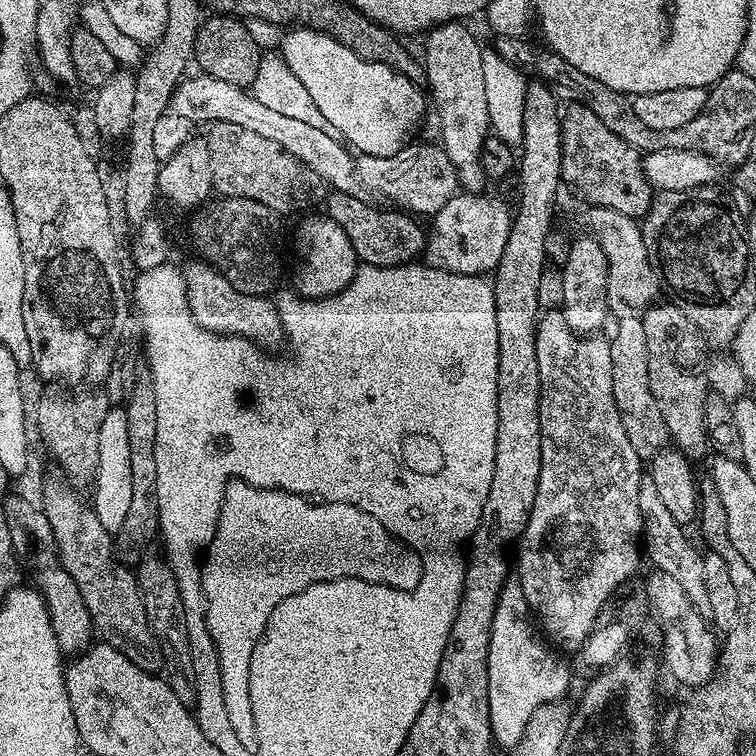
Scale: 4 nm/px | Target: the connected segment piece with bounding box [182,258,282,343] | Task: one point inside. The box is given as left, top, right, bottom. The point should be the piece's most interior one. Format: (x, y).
(216, 306)

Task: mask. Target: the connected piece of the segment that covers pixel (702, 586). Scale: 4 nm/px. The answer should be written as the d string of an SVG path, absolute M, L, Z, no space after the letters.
M650 478L640 481L638 508L642 510L642 518L644 519L642 544L646 549L647 559L649 556L656 563L655 567L659 571L670 574L670 578L674 578L674 582L678 582L678 586L682 586L686 598L701 616L710 617L710 602L706 595L706 582L702 574L704 557L701 549L696 549L688 541L688 536L684 533L687 531L678 522L674 522L674 518L662 502L662 497L658 494L658 489L654 487L654 482Z

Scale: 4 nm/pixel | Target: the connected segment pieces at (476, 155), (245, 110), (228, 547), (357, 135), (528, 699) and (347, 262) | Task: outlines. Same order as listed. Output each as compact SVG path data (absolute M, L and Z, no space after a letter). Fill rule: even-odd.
M449 22L431 29L427 33L428 45L424 48L422 63L427 87L432 87L432 96L440 111L442 150L455 166L461 185L469 193L480 194L486 185L482 157L492 119L486 106L486 78L482 78L485 49L480 48L475 34L466 25L464 22Z
M197 74L180 80L169 103L169 113L184 117L191 123L202 122L209 124L213 121L237 123L253 130L256 134L267 138L270 142L278 142L288 153L294 154L308 169L318 174L327 185L335 191L359 196L363 193L360 180L357 178L356 160L353 153L333 134L307 125L298 118L289 118L286 114L276 113L267 109L254 99L249 91L238 88L228 82L218 80L205 74ZM352 155L352 156L351 156Z
M232 478L224 488L216 533L203 557L200 577L204 591L204 621L216 647L222 674L222 690L219 692L222 716L228 719L231 739L249 745L256 743L255 714L254 709L249 707L250 664L276 607L310 585L323 584L326 580L351 578L412 592L418 582L422 582L424 563L412 547L391 536L382 522L370 518L370 514L354 506L317 502L307 496L283 492L277 488L255 488L244 480Z
M307 26L297 29L297 32L292 32L285 38L282 59L306 86L306 90L310 90L310 98L314 98L318 110L322 110L322 118L330 122L332 132L339 134L357 153L365 156L389 156L407 148L424 116L424 96L420 93L421 89L405 76L398 75L390 66L363 60L358 54L354 54L354 50L340 44L330 35Z
M510 578L498 600L494 626L490 632L488 659L488 697L490 698L490 726L495 743L505 750L516 747L526 726L545 706L552 706L568 692L570 668L536 637L532 629L528 599L519 579Z
M327 214L320 216L305 215L304 221L300 224L300 237L296 240L296 256L300 261L296 264L296 288L295 291L304 298L323 298L341 292L347 284L352 281L358 267L356 251L350 246L350 238Z

